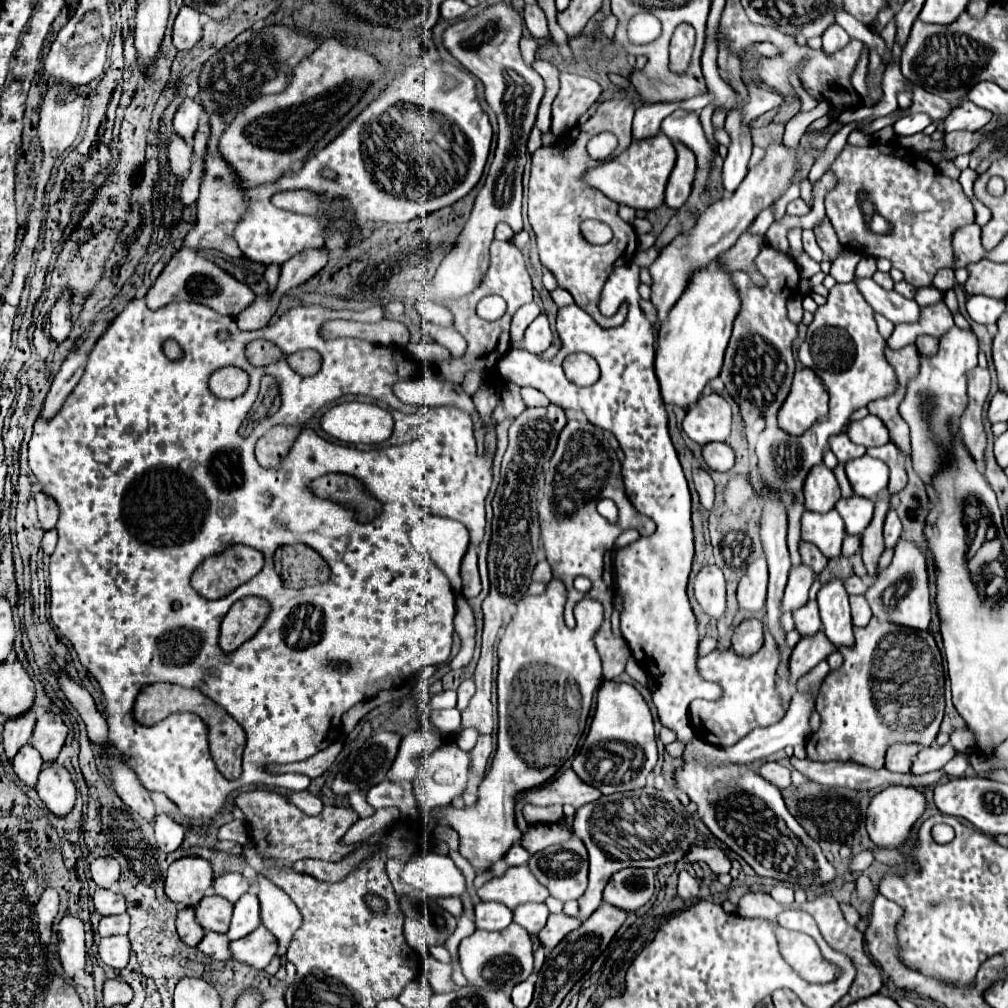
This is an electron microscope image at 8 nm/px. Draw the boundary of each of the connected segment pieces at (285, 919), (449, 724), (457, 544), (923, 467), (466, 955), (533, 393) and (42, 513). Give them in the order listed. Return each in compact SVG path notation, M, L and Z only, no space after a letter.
M263 874L257 876L257 896L261 902L261 922L277 936L277 956L283 956L291 944L293 934L301 926L301 912L297 910L295 902Z
M449 708L449 710L439 710L439 712L431 712L431 722L437 726L439 732L443 732L445 736L453 736L461 730L461 714L457 708Z
M427 516L421 522L421 538L417 544L427 550L433 564L445 572L449 578L455 596L462 592L462 580L459 578L459 564L469 546L469 530L457 520L447 520L439 516Z
M955 326L939 340L939 350L935 356L921 354L919 374L907 382L907 390L899 406L899 414L911 430L913 470L927 486L931 486L931 480L939 472L943 472L953 460L951 446L955 436L951 430L951 422L961 418L967 408L969 402L967 372L977 368L977 352L979 352L979 344L975 334L971 330L961 330Z
M511 924L505 930L497 930L497 932L489 932L489 930L475 930L471 936L463 938L459 944L459 968L463 972L463 976L467 978L469 984L473 986L489 986L489 982L483 978L483 968L497 956L513 956L517 960L517 964L523 970L523 978L527 978L533 972L533 942L531 936L525 928L521 928L519 924Z
M521 388L521 396L527 406L547 406L549 404L549 398L545 398L545 394L535 388Z
M35 492L35 504L37 504L37 514L39 514L39 522L43 530L51 530L55 528L57 520L59 520L59 506L57 502L53 502L51 496L47 496L45 492Z

